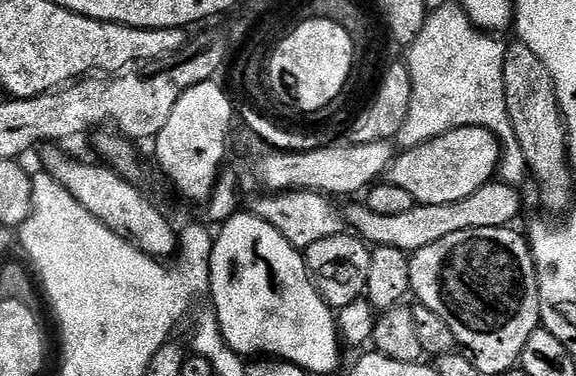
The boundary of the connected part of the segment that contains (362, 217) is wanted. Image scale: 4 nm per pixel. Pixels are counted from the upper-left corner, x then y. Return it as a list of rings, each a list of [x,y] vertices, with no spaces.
[[[490,182],[479,186],[475,194],[467,194],[467,198],[459,198],[459,202],[447,202],[443,206],[414,203],[407,214],[375,214],[375,210],[363,202],[349,202],[343,208],[343,215],[346,225],[373,248],[391,246],[412,254],[423,250],[423,246],[431,246],[431,242],[439,242],[439,238],[447,238],[447,234],[455,234],[455,230],[510,227],[514,223],[512,220],[521,212],[521,194],[509,184]]]

